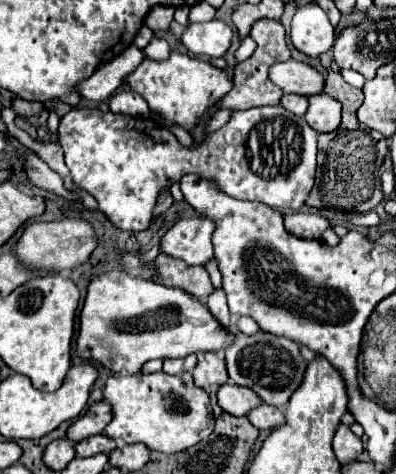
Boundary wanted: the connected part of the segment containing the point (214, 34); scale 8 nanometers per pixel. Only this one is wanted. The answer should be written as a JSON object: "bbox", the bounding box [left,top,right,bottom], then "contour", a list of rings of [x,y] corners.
{"bbox":[182,20,232,56],"contour":[[[222,20],[190,24],[182,36],[182,42],[194,56],[224,56],[232,44],[232,28]]]}

